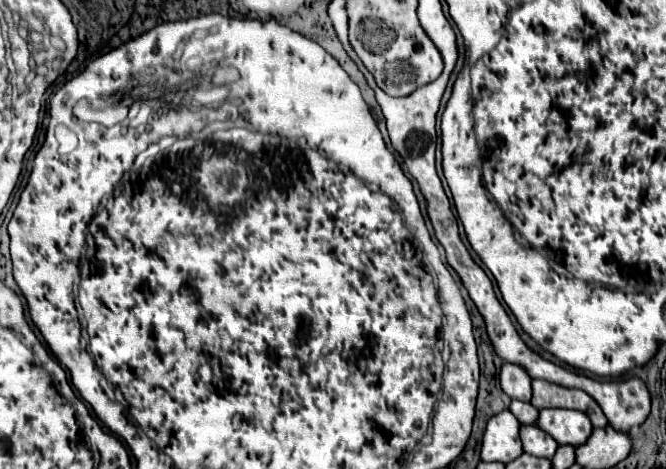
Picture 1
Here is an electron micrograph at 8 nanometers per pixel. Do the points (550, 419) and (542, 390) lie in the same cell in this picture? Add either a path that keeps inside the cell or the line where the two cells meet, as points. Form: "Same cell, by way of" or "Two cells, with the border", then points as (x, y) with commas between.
Two cells, with the border (540, 411), (551, 408), (573, 409), (576, 411), (580, 411), (580, 413), (587, 414), (587, 416), (591, 419), (591, 424), (595, 428)

